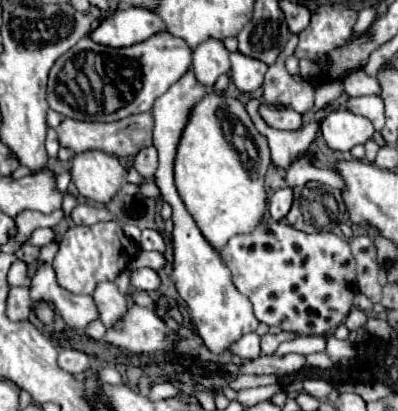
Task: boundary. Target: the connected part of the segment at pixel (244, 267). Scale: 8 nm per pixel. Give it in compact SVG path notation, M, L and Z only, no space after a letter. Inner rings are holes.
M261 221L251 233L235 235L219 251L223 263L231 271L233 285L241 291L253 305L253 313L259 321L267 325L277 325L283 331L295 331L299 335L327 335L343 323L353 307L353 295L357 293L355 279L355 259L343 237L331 231L305 233L283 221Z

